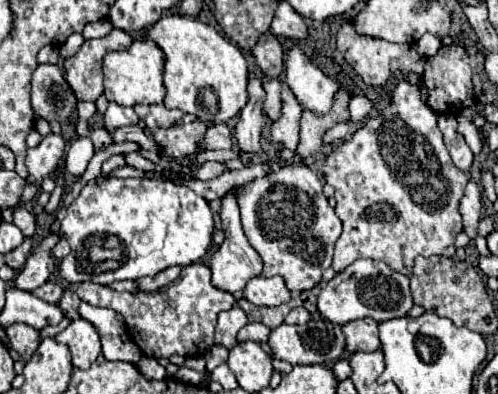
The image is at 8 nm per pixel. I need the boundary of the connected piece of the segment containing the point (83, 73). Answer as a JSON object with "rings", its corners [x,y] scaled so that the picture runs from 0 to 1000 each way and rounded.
{"rings":[[[225,76],[197,102],[173,102],[157,137],[129,157],[129,193],[157,254],[193,259],[205,223],[205,142],[261,117],[265,96],[249,76]]]}

